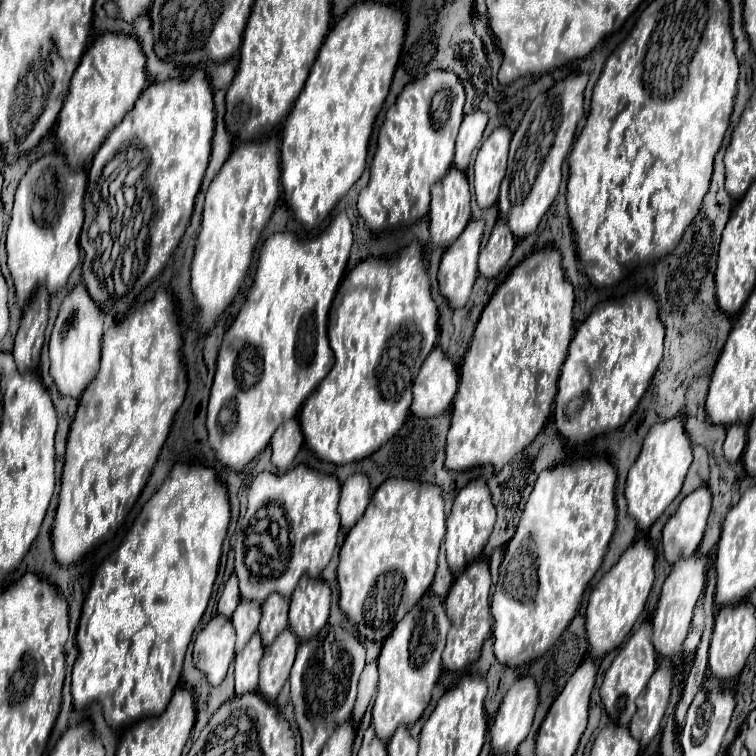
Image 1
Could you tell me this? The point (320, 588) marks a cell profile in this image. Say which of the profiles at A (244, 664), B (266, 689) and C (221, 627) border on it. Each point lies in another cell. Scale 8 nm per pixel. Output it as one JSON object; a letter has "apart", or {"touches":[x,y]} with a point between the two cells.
{"A":"apart","B":{"touches":[294,633]},"C":"apart"}

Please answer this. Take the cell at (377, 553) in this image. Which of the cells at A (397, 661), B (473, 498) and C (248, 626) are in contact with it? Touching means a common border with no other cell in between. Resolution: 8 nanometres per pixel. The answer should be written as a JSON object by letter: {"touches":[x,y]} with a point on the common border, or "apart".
{"A":{"touches":[404,616]},"B":{"touches":[445,527]},"C":"apart"}

